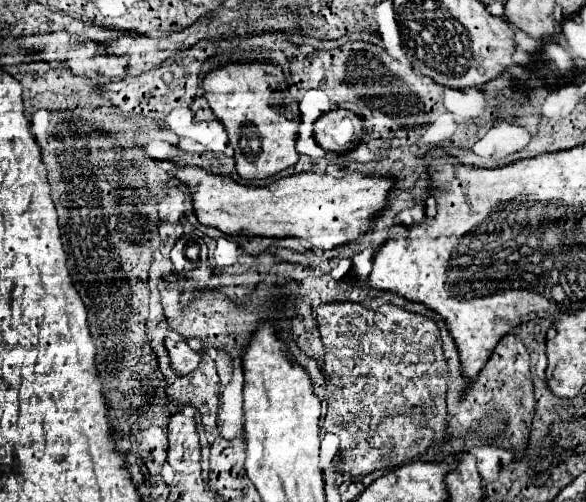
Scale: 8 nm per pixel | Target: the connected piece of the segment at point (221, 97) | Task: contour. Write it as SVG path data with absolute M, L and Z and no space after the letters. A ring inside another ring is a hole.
M227 64L223 70L209 72L203 82L205 88L205 98L217 116L217 120L225 126L229 134L229 146L235 150L235 168L237 174L243 180L253 180L253 178L267 178L275 176L277 172L293 166L299 160L299 154L295 150L297 142L297 132L299 132L299 106L289 94L285 86L285 74L281 72L279 66L273 64Z

